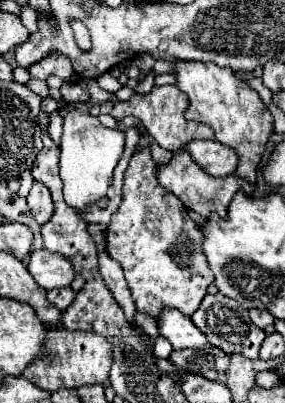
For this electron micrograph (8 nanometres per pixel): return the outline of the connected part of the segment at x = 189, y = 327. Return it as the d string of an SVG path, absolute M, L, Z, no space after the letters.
M163 309L157 319L159 333L173 345L173 349L207 345L207 337L195 327L195 323L179 313L179 309Z

